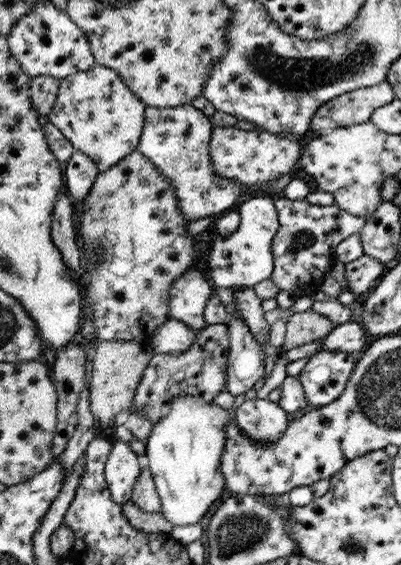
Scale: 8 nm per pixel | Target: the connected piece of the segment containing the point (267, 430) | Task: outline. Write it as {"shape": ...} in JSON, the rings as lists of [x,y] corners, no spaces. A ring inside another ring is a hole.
{"shape":[[[254,398],[235,409],[234,421],[252,440],[260,444],[278,442],[287,432],[288,415],[278,402]]]}

